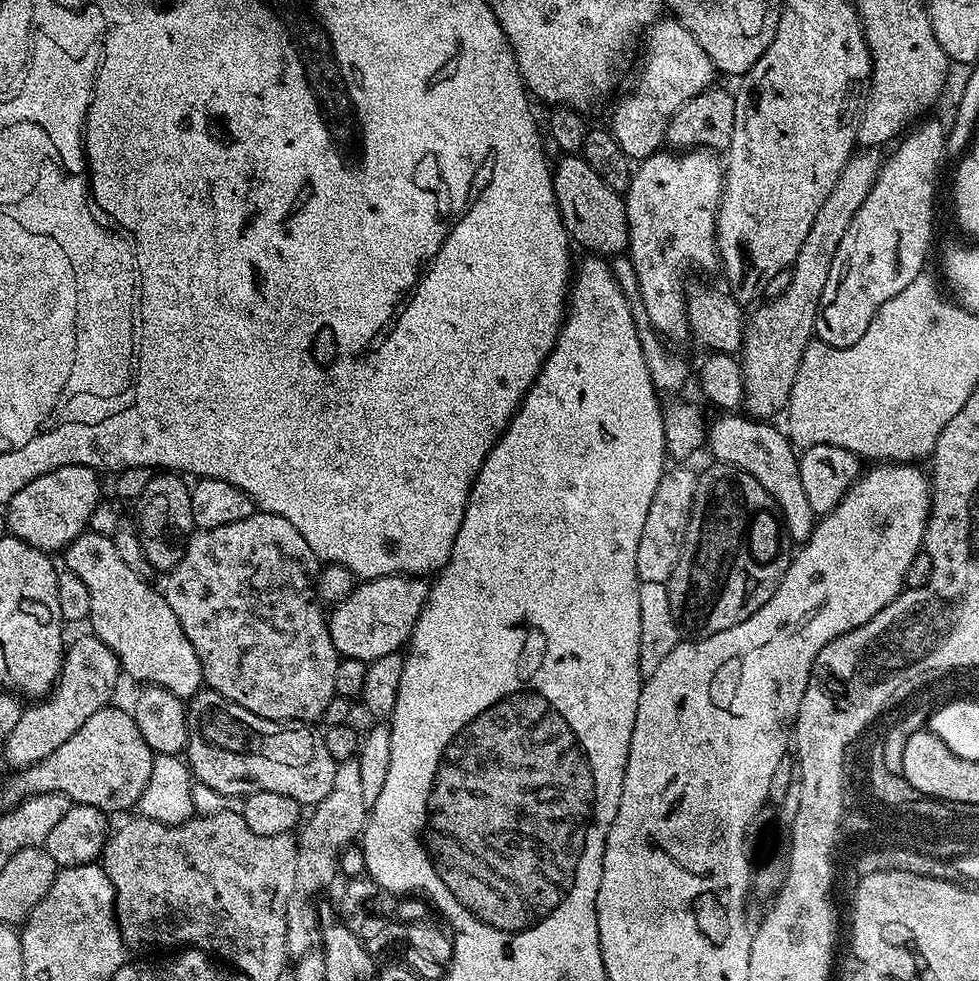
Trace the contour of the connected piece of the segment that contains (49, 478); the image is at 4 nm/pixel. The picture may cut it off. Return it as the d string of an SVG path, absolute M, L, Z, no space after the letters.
M62 466L34 478L34 482L22 486L22 490L8 500L7 531L38 550L59 553L88 528L90 514L94 514L94 506L98 506L102 498L96 476L99 476L97 469L90 466Z

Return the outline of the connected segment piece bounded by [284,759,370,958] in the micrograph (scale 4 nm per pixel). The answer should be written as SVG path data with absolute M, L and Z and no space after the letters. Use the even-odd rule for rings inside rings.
M341 760L336 765L334 774L334 786L330 788L330 794L322 798L311 809L312 817L307 817L306 823L299 829L296 836L296 869L294 870L294 894L290 894L290 902L286 904L286 946L288 955L292 958L305 956L311 948L317 947L322 936L322 919L316 913L316 896L324 892L338 877L338 865L344 849L355 845L363 837L364 827L368 824L369 809L366 806L362 791L361 772L358 770L358 762L355 760Z

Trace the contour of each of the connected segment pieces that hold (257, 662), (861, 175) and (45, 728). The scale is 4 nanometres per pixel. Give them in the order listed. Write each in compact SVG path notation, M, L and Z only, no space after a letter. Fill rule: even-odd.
M259 510L252 513L250 518L242 518L242 522L230 522L226 526L214 526L213 528L201 528L193 531L187 537L188 545L178 562L167 573L168 581L162 587L164 601L174 610L178 617L178 622L182 622L182 630L186 630L186 638L190 638L190 646L194 646L194 654L198 654L198 662L202 666L204 675L204 684L209 689L222 698L250 710L250 714L258 714L258 718L267 720L282 720L285 722L316 722L323 717L326 706L336 696L336 687L334 686L334 677L338 670L338 662L342 659L339 652L336 651L334 642L330 638L326 612L323 612L322 601L318 591L318 581L322 562L306 546L306 538L286 522L286 518L278 518L278 514L261 512Z
M860 150L848 159L848 164L842 170L834 190L830 190L826 202L822 202L822 210L818 210L817 216L814 217L810 234L806 234L806 242L802 242L802 250L798 250L796 263L791 267L789 288L780 296L771 297L766 302L769 304L761 303L761 308L756 312L756 325L753 328L751 325L743 334L742 408L749 417L764 422L772 418L768 416L774 415L775 412L783 413L788 407L790 390L794 386L802 354L814 338L818 302L822 298L822 289L825 288L826 278L830 274L834 250L838 250L838 242L842 242L842 234L846 234L846 226L850 226L850 218L854 218L858 206L866 202L866 194L870 194L872 183L876 181L876 174L880 170L882 160L876 155L872 150Z
M85 634L67 645L64 653L64 664L60 668L60 678L54 691L47 698L32 704L21 711L17 724L2 746L4 760L9 769L28 768L31 764L42 762L46 754L54 754L70 734L78 734L82 726L98 710L113 703L112 695L116 692L116 683L122 680L120 659L97 636Z

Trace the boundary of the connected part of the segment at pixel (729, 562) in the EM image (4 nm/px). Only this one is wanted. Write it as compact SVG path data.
M712 462L712 465L704 473L701 471L696 477L696 489L692 499L692 517L684 535L684 545L680 551L678 562L674 566L674 574L670 574L667 582L668 593L670 594L670 610L681 629L696 638L718 634L718 630L730 630L730 626L738 626L738 622L746 622L746 618L750 618L750 614L754 614L754 610L766 606L766 602L770 602L770 594L774 594L774 590L778 590L780 579L784 577L786 560L785 557L780 557L780 536L782 540L782 524L774 515L772 499L769 498L766 490L754 477L738 470L733 464L721 464L719 462Z

